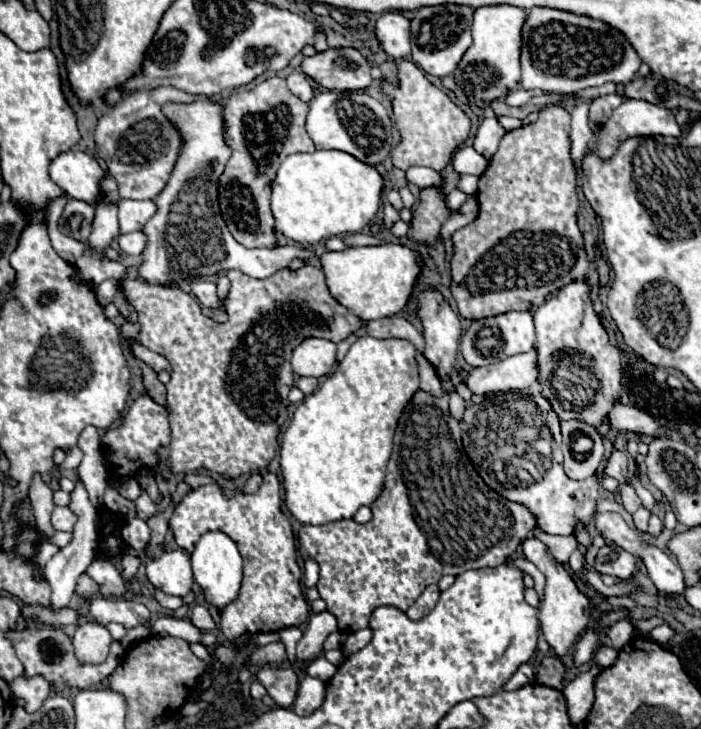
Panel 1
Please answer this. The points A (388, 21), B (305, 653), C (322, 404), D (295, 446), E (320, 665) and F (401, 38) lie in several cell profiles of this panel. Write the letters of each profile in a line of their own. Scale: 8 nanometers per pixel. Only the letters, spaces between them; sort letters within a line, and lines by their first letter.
A F
B
C D
E

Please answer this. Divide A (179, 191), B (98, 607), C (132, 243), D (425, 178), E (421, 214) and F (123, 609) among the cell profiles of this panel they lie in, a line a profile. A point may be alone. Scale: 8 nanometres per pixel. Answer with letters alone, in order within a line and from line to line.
A
B F
C
D
E

